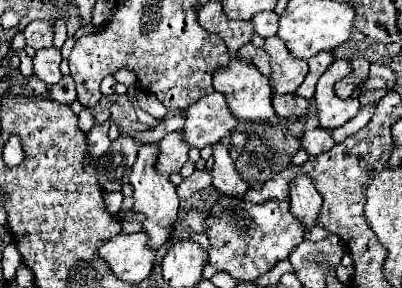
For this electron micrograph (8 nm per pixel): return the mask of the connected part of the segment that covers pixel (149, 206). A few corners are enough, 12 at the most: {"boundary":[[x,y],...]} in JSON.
{"boundary":[[140,144],[132,166],[132,212],[144,214],[146,246],[174,232],[178,196],[154,170],[156,144]]}

